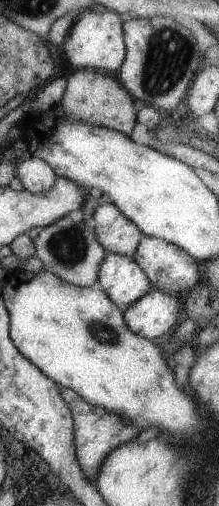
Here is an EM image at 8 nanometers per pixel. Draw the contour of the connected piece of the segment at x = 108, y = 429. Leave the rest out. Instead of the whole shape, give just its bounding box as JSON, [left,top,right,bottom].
[59,387,138,481]

